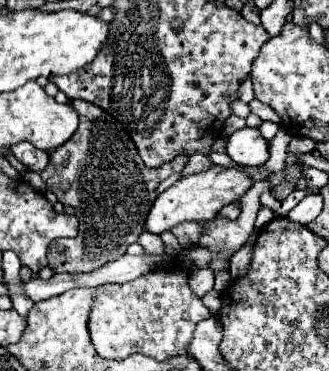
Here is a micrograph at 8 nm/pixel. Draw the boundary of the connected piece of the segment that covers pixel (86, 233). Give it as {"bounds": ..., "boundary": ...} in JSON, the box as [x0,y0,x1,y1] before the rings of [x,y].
{"bounds":[42,100,188,274],"boundary":[[[82,100],[70,104],[80,114],[80,126],[76,134],[50,156],[42,180],[62,204],[76,210],[76,218],[80,220],[80,234],[76,238],[56,240],[50,244],[48,262],[54,272],[76,274],[92,272],[126,254],[126,248],[144,232],[146,216],[158,198],[156,186],[170,174],[180,172],[188,162],[188,156],[178,156],[156,170],[146,168],[128,132],[110,118],[108,112]]]}

